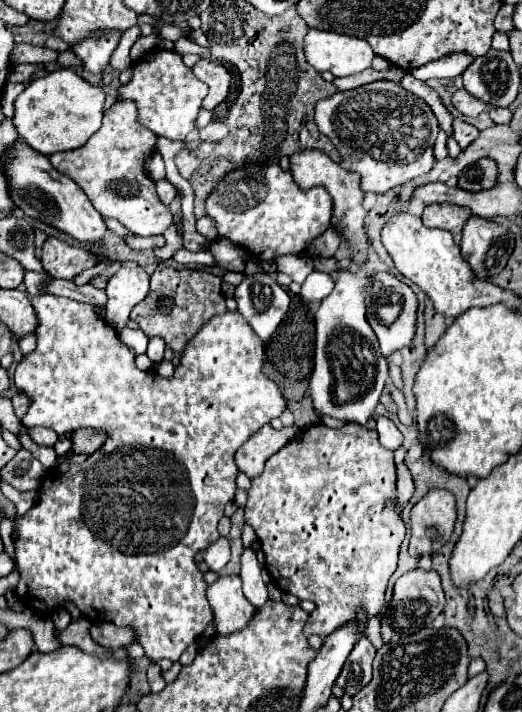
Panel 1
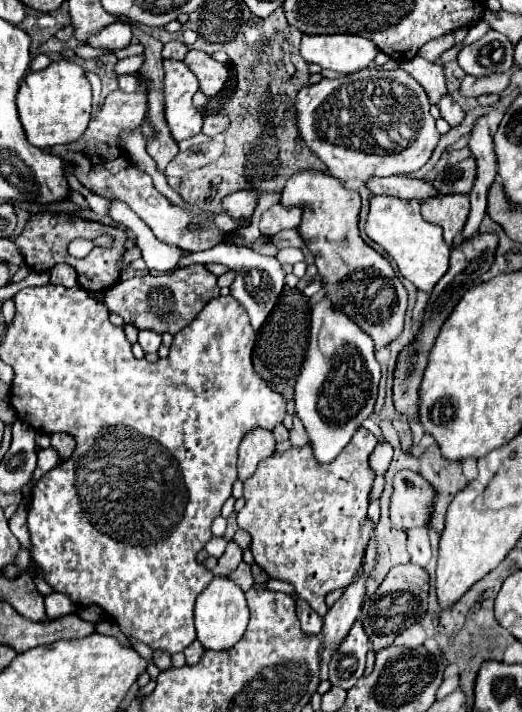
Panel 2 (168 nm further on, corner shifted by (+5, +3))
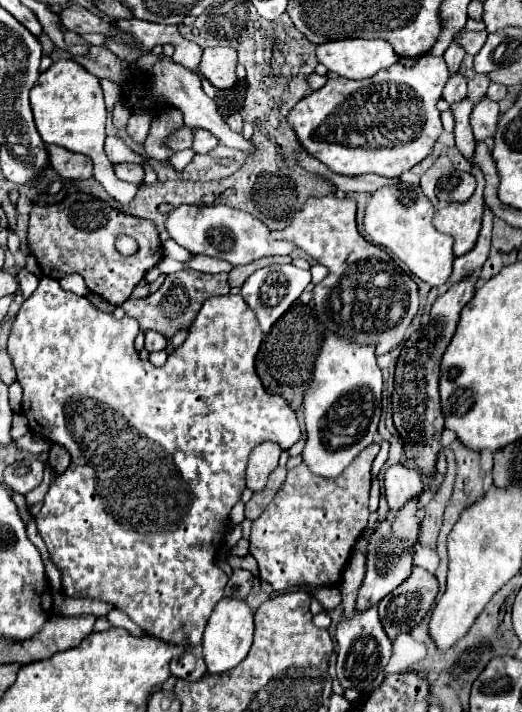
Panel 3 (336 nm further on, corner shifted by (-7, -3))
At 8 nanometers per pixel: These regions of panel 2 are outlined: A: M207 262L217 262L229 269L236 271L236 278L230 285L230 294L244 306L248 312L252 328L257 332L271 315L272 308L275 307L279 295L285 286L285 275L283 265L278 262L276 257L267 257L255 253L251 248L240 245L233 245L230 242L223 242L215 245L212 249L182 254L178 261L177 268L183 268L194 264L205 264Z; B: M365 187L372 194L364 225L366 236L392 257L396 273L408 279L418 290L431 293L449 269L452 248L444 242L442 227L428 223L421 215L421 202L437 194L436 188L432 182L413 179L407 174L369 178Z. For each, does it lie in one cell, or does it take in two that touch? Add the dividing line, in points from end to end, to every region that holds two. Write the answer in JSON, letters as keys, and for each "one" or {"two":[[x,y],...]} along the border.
{"A":"one","B":{"two":[[372,195],[389,194],[401,198],[418,198],[421,201]]}}

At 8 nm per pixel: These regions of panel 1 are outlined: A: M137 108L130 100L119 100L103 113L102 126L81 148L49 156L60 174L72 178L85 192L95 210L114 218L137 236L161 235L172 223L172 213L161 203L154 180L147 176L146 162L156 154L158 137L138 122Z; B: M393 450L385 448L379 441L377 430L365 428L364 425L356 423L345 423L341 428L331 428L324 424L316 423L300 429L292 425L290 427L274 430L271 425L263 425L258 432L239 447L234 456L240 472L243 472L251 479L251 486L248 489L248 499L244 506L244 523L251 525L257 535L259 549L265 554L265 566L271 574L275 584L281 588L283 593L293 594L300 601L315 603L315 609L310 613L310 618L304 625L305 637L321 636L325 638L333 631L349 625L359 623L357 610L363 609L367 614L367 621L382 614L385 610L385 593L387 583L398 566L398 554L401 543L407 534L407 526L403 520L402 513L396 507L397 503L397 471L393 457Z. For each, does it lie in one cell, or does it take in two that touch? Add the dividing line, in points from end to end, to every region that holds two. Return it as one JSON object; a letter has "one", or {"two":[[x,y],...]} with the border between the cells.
{"A":"one","B":{"two":[[300,429],[264,463],[262,470],[251,479]]}}

